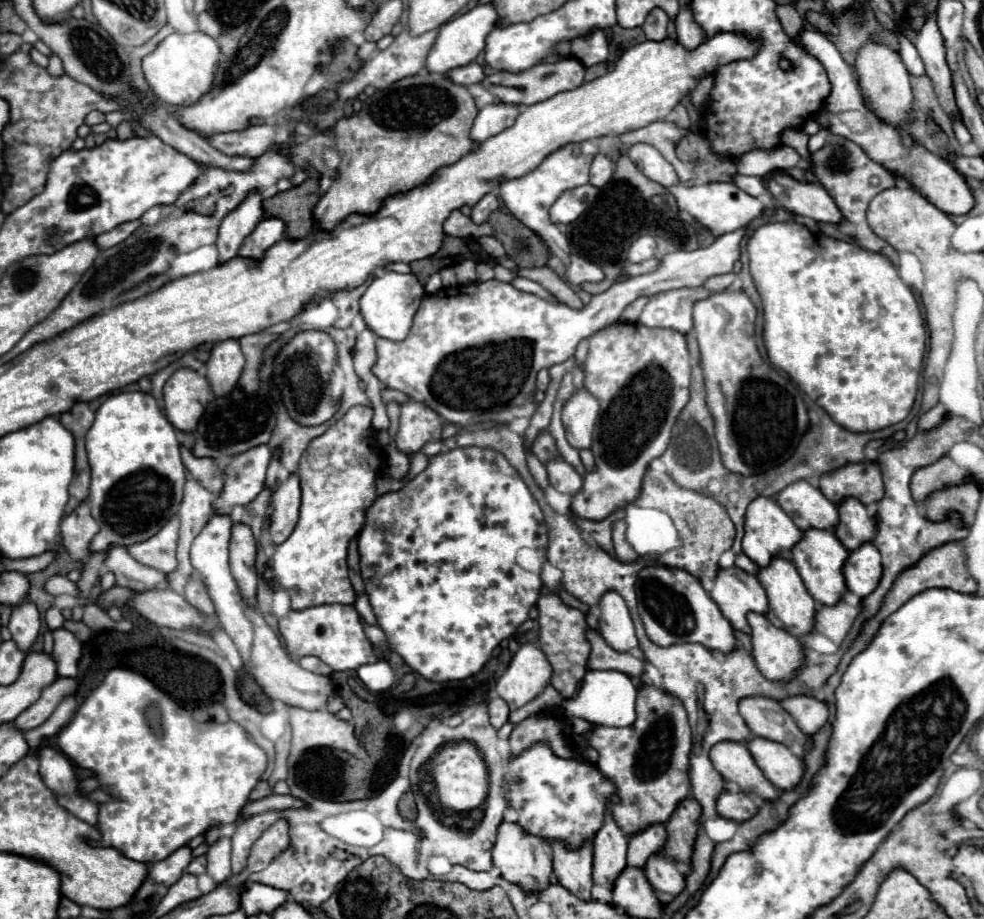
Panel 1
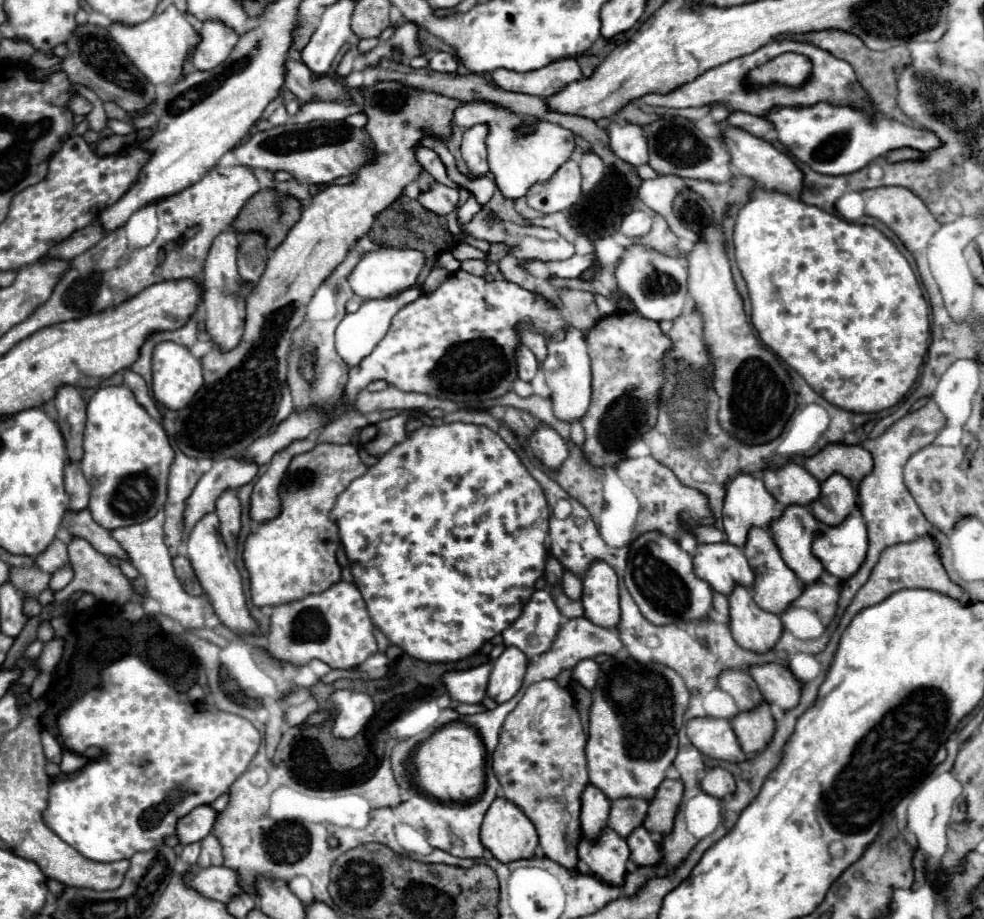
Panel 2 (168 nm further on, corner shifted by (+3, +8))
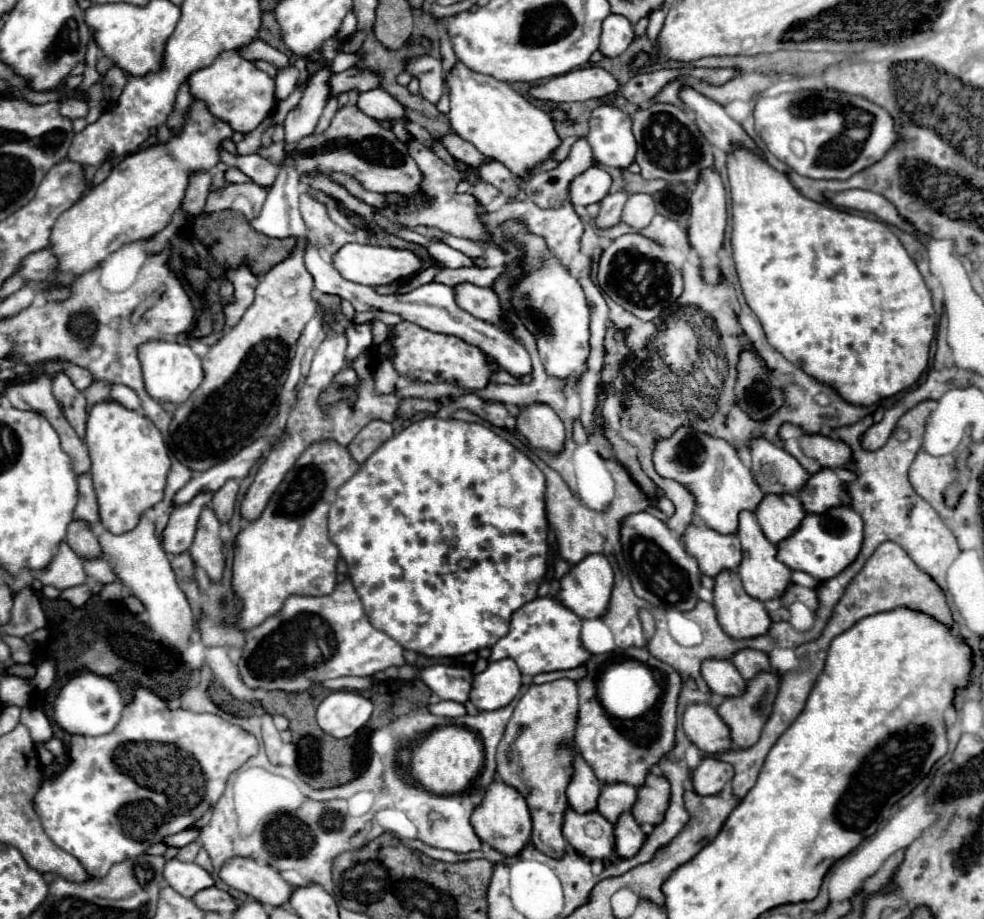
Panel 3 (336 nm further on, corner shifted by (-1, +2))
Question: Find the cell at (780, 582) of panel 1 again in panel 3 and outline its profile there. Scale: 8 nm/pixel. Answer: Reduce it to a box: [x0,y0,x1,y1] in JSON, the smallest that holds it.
[738,511,792,601]

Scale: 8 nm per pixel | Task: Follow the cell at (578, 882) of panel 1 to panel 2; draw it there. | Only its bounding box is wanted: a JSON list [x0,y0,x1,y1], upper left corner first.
[492,679,588,869]

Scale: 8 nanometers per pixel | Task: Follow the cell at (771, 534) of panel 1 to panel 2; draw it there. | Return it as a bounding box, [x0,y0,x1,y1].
[722,473,782,547]

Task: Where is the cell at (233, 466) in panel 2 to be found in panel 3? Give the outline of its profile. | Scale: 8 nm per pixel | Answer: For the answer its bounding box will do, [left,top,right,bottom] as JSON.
[162,491,214,555]

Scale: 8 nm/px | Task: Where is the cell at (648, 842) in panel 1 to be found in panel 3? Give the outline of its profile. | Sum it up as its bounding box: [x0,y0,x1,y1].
[598,783,638,825]

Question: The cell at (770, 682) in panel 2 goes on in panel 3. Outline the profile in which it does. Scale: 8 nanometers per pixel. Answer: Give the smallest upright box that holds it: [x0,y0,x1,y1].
[732,649,776,681]

